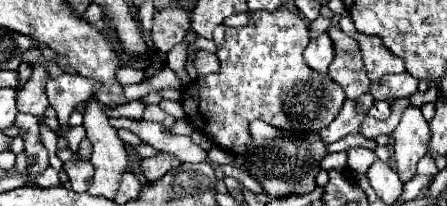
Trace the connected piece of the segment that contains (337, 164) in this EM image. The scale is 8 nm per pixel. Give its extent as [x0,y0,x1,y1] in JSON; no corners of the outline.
[321,152,347,170]

